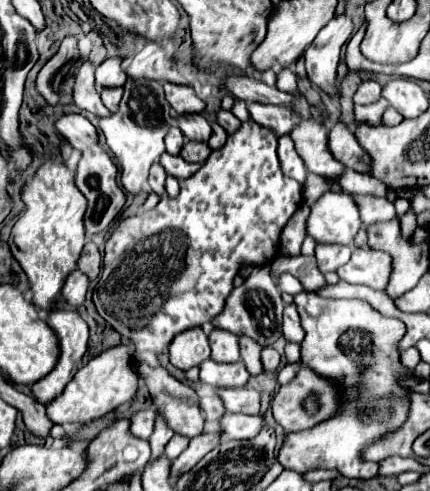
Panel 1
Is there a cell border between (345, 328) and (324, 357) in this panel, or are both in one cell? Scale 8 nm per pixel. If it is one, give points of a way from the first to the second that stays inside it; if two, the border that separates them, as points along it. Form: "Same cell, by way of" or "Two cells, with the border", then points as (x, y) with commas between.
Same cell, by way of (329, 341)

